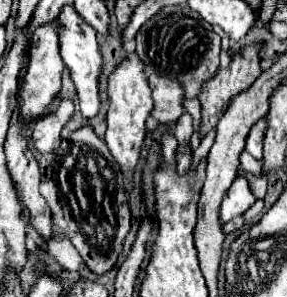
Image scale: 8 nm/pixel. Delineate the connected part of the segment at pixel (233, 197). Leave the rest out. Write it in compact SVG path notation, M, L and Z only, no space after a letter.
M237 177L233 181L233 185L229 187L229 191L225 193L223 201L221 201L221 209L219 209L219 217L223 223L231 221L237 215L243 215L251 205L255 203L255 197L249 189L247 179Z

